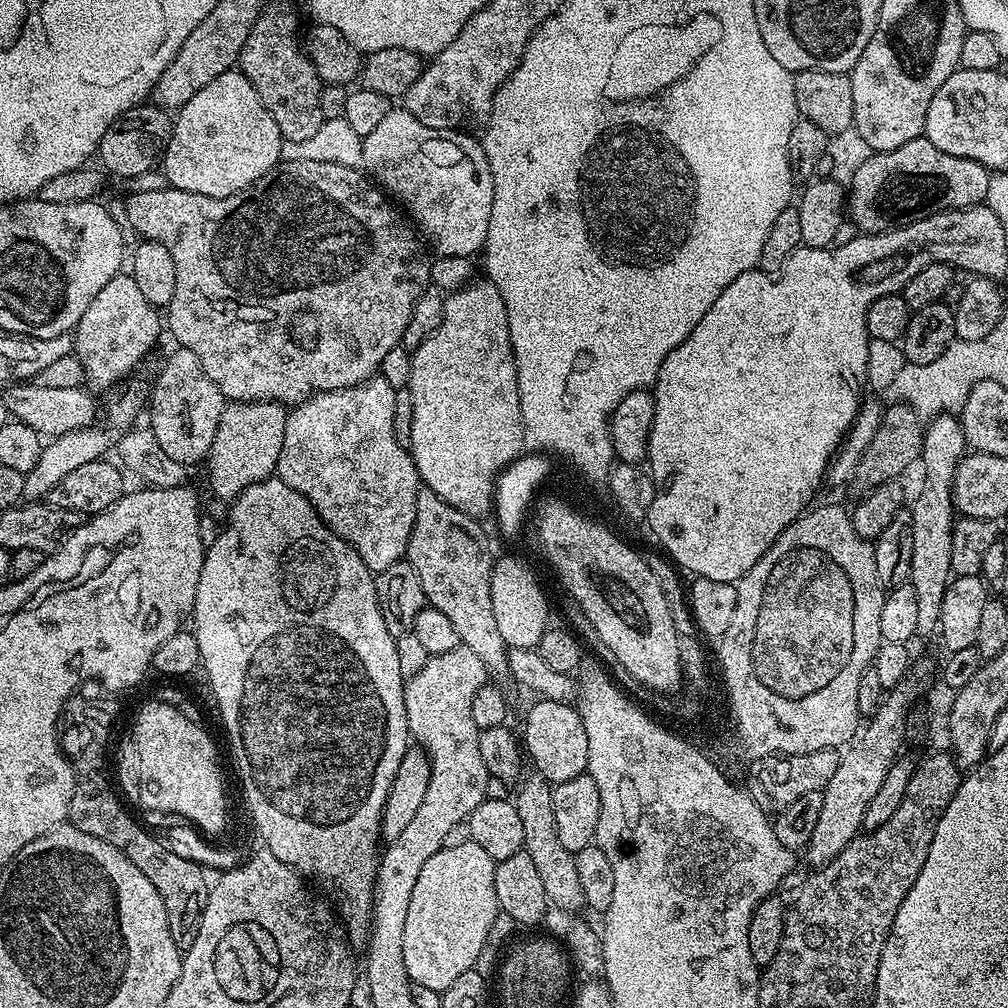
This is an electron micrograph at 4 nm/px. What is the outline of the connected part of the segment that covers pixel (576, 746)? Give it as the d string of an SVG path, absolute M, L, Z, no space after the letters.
M541 698L536 702L524 720L524 736L522 732L522 747L531 767L533 764L536 767L533 769L553 786L585 775L588 771L588 743L586 726L579 711L568 702Z

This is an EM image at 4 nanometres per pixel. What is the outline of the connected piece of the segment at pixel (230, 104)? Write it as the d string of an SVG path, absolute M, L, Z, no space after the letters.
M229 70L202 86L175 113L162 169L173 188L222 198L246 190L246 186L258 182L262 174L281 163L281 141L278 122L270 118L270 110L266 110L258 90L254 90L243 72Z

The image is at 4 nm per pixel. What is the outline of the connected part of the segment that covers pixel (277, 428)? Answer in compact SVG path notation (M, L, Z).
M242 400L225 403L222 418L218 418L218 430L206 457L208 484L220 500L231 502L250 486L269 479L278 466L278 454L282 454L282 438L286 438L286 418L289 409L274 400Z

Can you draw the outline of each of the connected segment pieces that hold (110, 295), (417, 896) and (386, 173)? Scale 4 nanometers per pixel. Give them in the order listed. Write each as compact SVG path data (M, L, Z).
M127 271L117 272L98 294L94 294L94 302L86 306L86 314L82 314L74 329L74 355L82 366L85 381L108 389L127 381L131 377L128 375L159 342L160 328L162 332L161 313L146 302L138 282L134 282Z
M469 840L459 847L440 848L434 858L426 861L426 866L418 874L418 883L410 898L410 911L406 913L406 931L402 937L402 962L406 962L406 974L412 984L426 986L429 990L441 993L452 985L466 970L475 968L478 954L486 942L490 926L500 912L498 898L494 894L494 870L497 861Z
M396 106L386 114L386 118L382 118L375 130L370 130L370 134L363 137L363 171L403 209L409 221L426 237L431 251L436 251L437 257L472 258L475 257L475 252L477 255L483 249L486 242L490 206L494 202L494 182L490 178L490 166L483 143L472 136L475 135L464 130L438 130L422 126L414 114Z

